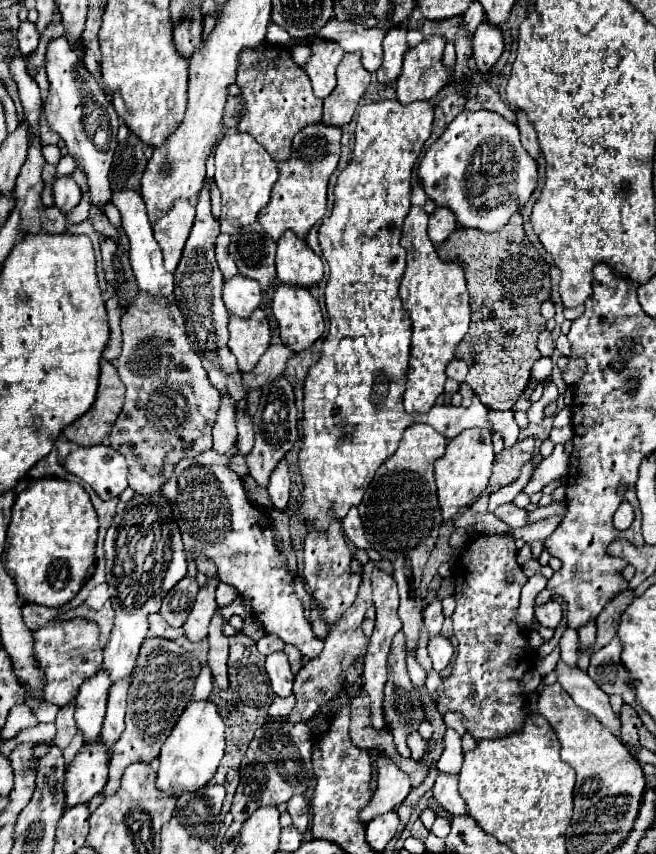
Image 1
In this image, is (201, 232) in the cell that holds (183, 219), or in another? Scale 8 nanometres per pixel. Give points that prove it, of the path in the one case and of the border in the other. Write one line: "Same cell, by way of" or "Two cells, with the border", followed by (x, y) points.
Two cells, with the border (173, 273), (182, 259), (186, 242), (196, 219), (195, 203)

